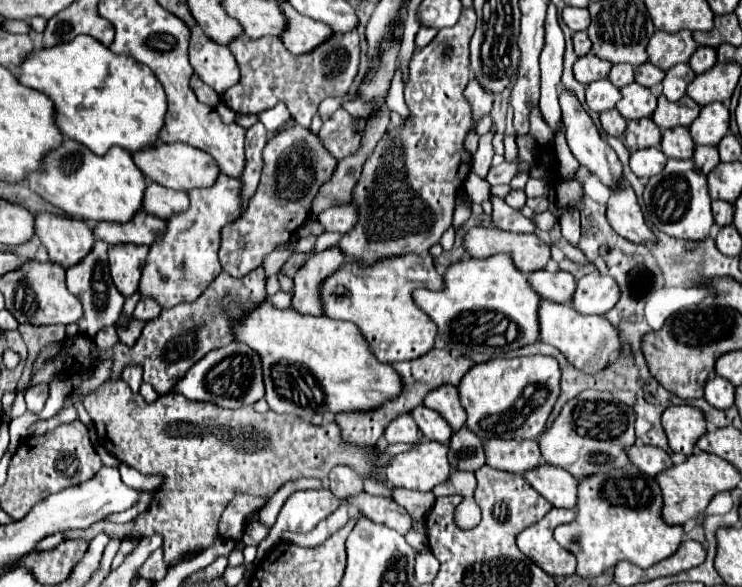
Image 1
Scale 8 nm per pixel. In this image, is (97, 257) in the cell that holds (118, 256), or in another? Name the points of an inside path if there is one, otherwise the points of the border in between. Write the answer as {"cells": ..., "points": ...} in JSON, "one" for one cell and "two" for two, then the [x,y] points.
{"cells":"two","points":[[109,245],[108,260],[111,279],[113,280],[115,287],[118,287],[119,291],[126,298]]}

